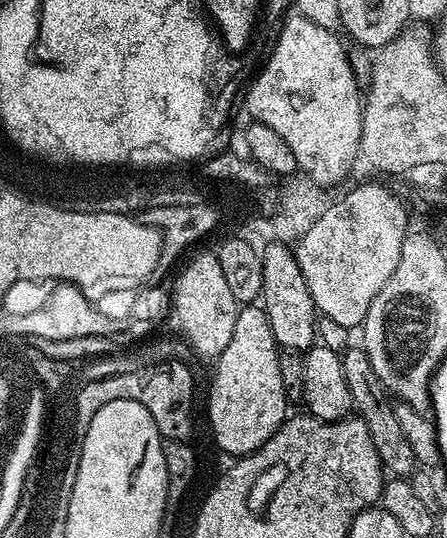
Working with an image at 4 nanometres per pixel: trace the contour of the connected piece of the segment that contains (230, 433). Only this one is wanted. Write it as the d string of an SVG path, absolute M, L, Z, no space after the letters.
M245 304L237 311L235 332L231 335L231 344L215 359L215 371L218 375L217 389L214 390L213 420L218 437L226 449L250 451L259 449L285 423L287 417L287 399L283 376L279 376L279 347L271 332L271 320L267 320L264 309L257 304Z

